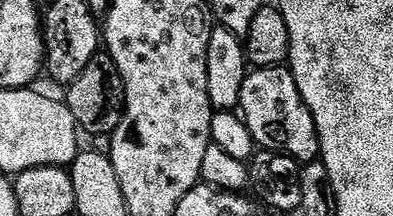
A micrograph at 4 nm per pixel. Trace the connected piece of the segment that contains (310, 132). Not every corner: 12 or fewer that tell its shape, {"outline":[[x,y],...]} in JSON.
{"outline":[[253,68],[238,109],[261,150],[320,157],[291,68]]}

